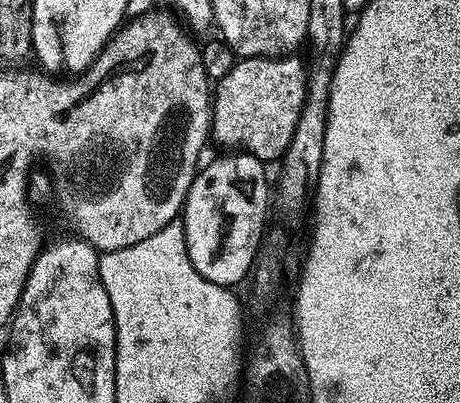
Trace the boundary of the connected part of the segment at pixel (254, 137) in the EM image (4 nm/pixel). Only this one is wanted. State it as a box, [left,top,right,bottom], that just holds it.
[212,56,307,164]

